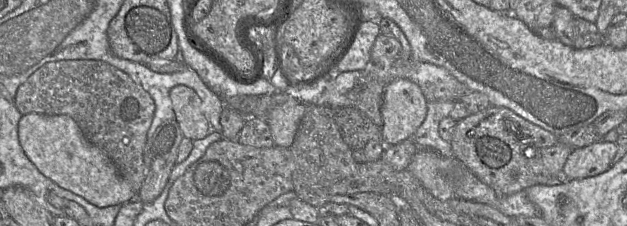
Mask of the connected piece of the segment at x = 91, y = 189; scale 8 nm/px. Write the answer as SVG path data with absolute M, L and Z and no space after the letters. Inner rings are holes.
M23 115L18 123L18 138L27 157L44 176L99 208L121 205L138 196L113 161L85 138L69 115Z

